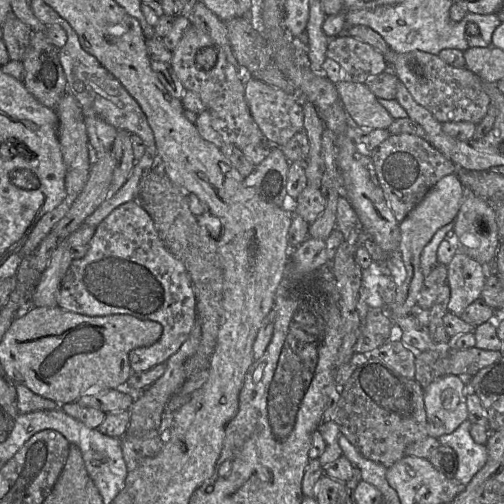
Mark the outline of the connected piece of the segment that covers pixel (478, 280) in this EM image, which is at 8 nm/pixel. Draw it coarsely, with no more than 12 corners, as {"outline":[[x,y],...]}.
{"outline":[[457,252],[447,268],[448,311],[481,298],[487,267]]}

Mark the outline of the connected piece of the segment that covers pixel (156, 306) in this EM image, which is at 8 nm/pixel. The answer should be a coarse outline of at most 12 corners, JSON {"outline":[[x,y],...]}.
{"outline":[[136,201],[96,228],[58,307],[159,322],[129,353],[165,363],[197,322],[184,264]]}

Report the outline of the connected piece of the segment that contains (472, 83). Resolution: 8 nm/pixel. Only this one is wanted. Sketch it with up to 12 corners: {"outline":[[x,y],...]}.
{"outline":[[364,25],[339,35],[379,51],[439,122],[478,125],[482,80],[421,50],[397,53]]}

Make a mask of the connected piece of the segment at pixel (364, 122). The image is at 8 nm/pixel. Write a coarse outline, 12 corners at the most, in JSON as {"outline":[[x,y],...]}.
{"outline":[[364,83],[335,85],[357,126],[387,129],[394,121]]}

